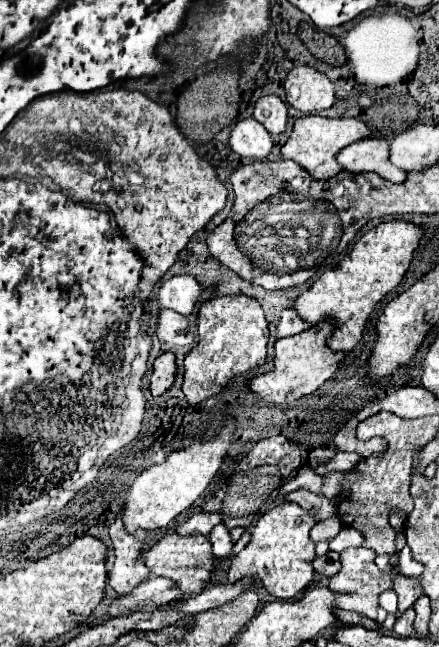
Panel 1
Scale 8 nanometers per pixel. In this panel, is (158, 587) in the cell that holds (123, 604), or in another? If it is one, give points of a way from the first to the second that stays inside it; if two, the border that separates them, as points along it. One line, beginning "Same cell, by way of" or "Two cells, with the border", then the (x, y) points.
Same cell, by way of (141, 596)

